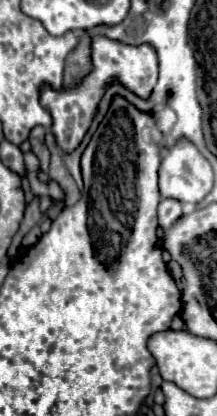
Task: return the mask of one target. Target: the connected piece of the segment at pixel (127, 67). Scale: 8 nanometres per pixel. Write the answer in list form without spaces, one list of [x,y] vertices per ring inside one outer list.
[[[98,35],[96,39],[92,39],[90,57],[92,57],[92,71],[82,81],[78,81],[78,85],[70,89],[54,89],[52,85],[44,83],[40,87],[40,103],[52,115],[50,131],[56,139],[56,145],[64,153],[72,153],[82,143],[86,131],[92,125],[92,119],[98,113],[98,103],[102,101],[108,85],[120,83],[142,99],[148,99],[156,87],[156,75],[158,75],[156,51],[152,51],[148,43],[142,43],[140,47],[132,47]]]

